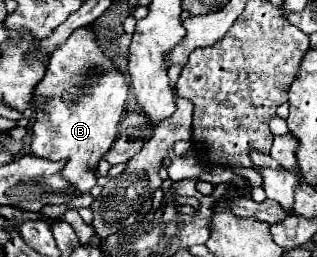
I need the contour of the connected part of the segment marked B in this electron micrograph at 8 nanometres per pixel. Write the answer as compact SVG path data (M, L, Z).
M83 26L63 42L63 46L57 46L49 54L49 64L47 64L47 74L45 78L35 86L33 94L33 108L37 112L37 118L33 122L33 142L31 142L31 154L33 156L43 156L51 160L63 160L69 158L69 162L63 168L63 176L77 186L83 194L89 192L97 184L95 168L99 160L107 154L111 144L117 138L117 128L119 120L123 114L123 106L127 102L129 94L129 80L115 70L113 62L105 56L101 46L97 44L97 36L93 26Z

